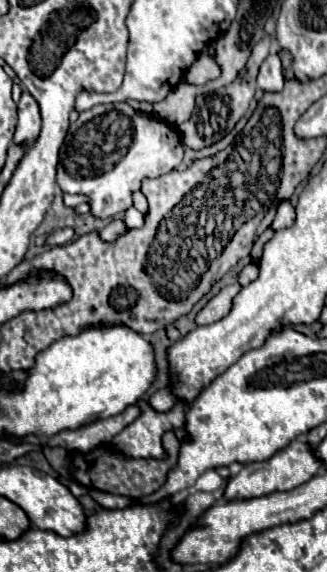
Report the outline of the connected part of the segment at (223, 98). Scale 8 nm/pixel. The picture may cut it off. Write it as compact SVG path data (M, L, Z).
M265 32L265 36L257 42L257 46L253 48L253 56L249 58L245 70L239 74L239 78L225 86L225 88L219 88L217 92L211 92L211 94L205 94L205 96L199 96L197 102L195 102L195 110L191 114L191 118L187 122L183 122L179 126L179 134L181 134L181 142L187 146L187 148L193 148L193 150L201 150L205 146L211 146L215 144L217 140L221 140L229 130L235 128L235 124L241 120L241 116L247 112L253 96L255 96L255 90L257 90L257 72L259 72L259 66L261 62L267 58L269 54L269 48L271 48L271 36Z

